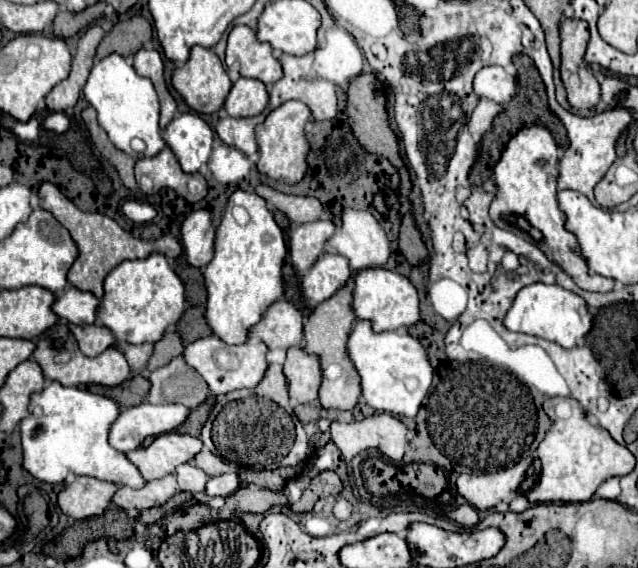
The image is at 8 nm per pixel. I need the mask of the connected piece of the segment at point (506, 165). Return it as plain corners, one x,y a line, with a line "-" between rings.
529,126
519,130
505,146
501,160
493,168
497,196
491,202
489,214
493,222
513,232
515,236
535,244
549,260
561,266
579,288
587,292
611,292
613,280
589,272
587,260
573,232
565,228
565,214
557,204
557,176
559,176
559,150
551,132
543,126

